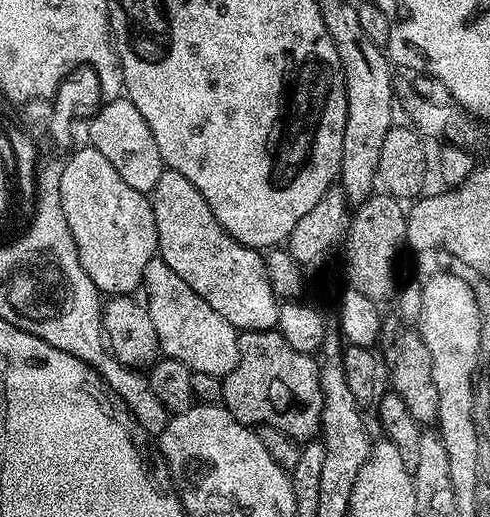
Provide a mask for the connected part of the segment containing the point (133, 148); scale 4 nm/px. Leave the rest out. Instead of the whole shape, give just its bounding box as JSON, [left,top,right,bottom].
[86,98,165,193]

